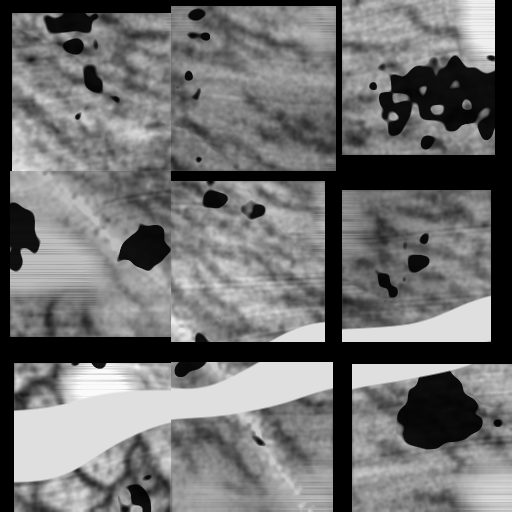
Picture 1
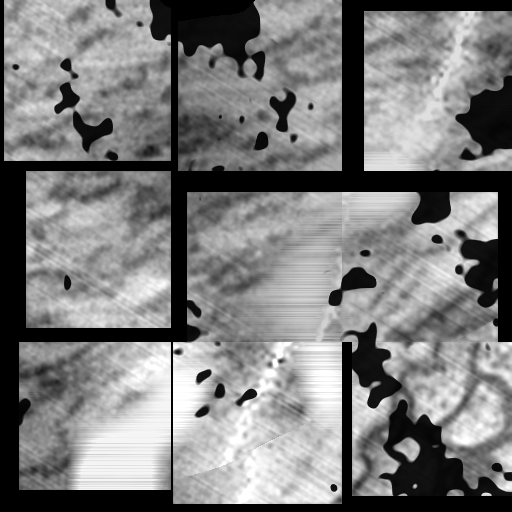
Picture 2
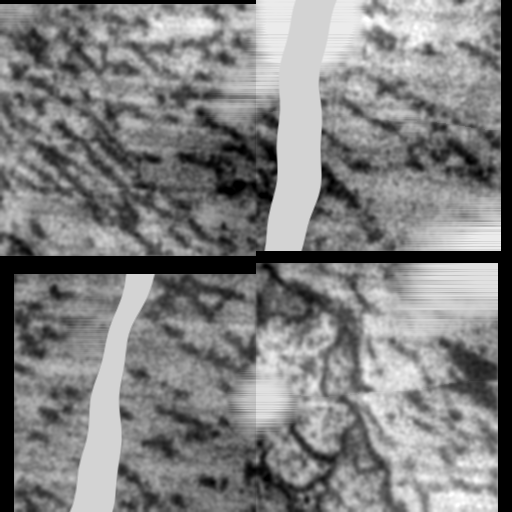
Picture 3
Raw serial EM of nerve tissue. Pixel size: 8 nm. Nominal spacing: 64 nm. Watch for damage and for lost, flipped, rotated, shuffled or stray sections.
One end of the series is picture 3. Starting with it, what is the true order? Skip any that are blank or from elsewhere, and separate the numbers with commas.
3, 1, 2

